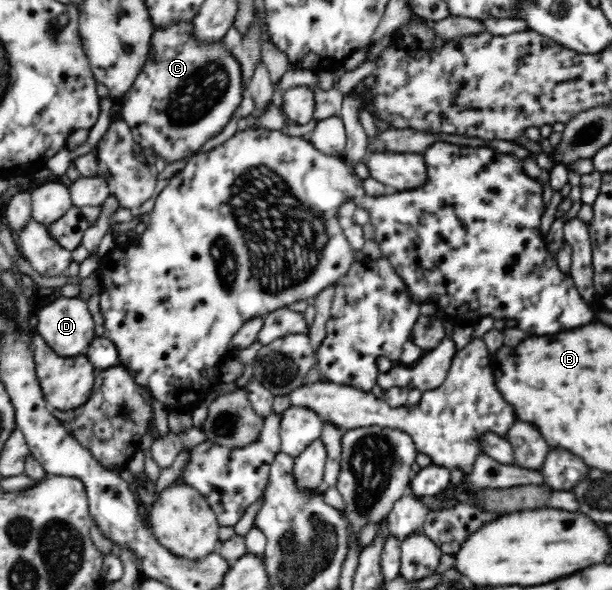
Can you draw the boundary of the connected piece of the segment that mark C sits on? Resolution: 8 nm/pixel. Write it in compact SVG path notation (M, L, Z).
M176 23L165 29L154 28L153 57L147 58L132 86L119 100L122 105L123 122L131 129L133 140L142 149L153 149L154 157L161 157L166 165L188 161L198 154L206 141L220 134L238 108L244 89L242 89L242 71L234 54L222 49L222 43L209 45L192 39L192 23Z

